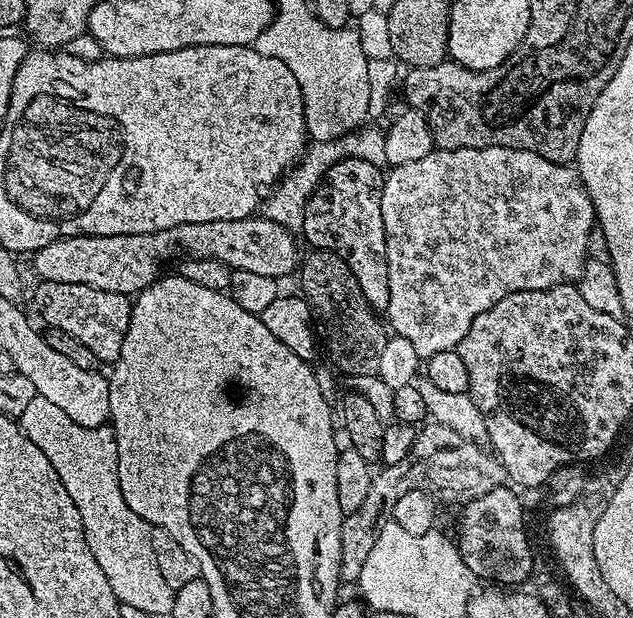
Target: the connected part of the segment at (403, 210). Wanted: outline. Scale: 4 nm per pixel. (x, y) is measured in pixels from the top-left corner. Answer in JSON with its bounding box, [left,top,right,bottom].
[381,148,595,358]

